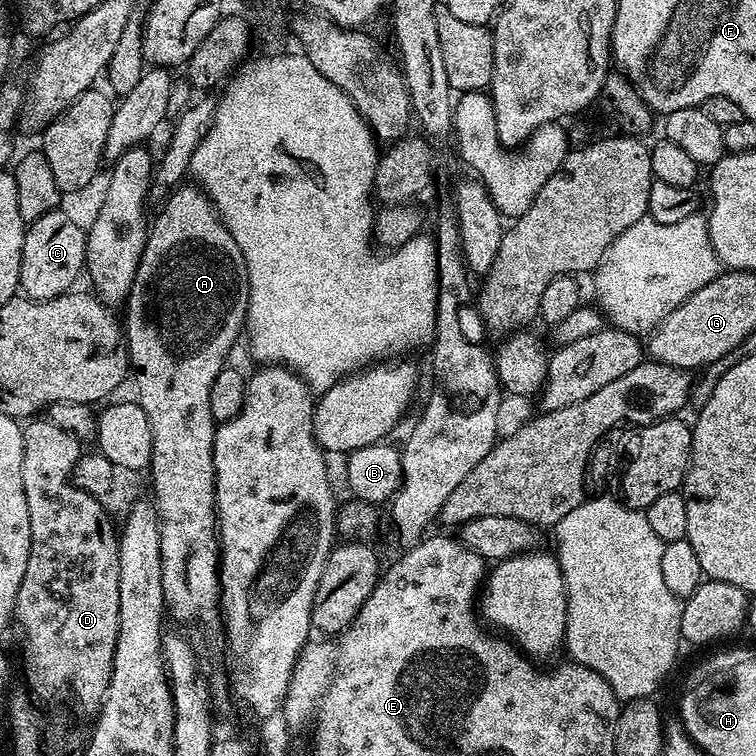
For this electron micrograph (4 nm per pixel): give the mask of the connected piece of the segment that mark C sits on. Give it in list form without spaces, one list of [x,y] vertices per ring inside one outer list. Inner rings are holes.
[[[64,210],[42,214],[42,218],[31,221],[24,230],[19,291],[30,300],[49,300],[73,291],[76,279],[86,268],[87,249],[85,229],[80,229],[74,217],[67,216]]]

